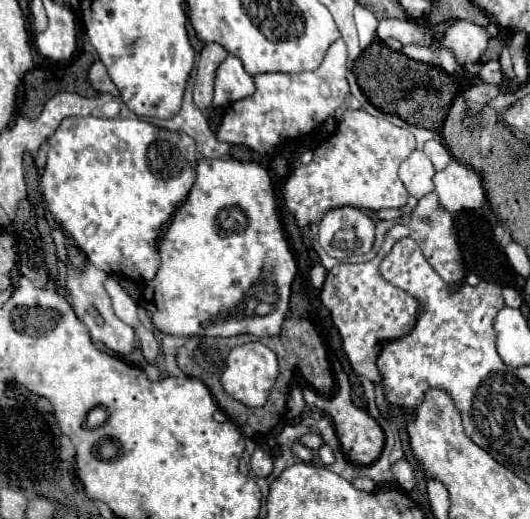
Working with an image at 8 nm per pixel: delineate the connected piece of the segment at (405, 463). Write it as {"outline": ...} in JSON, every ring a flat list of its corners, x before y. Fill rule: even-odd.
{"outline":[[406,458,392,465,392,475,397,486,405,492,410,492,417,482,415,470]]}

